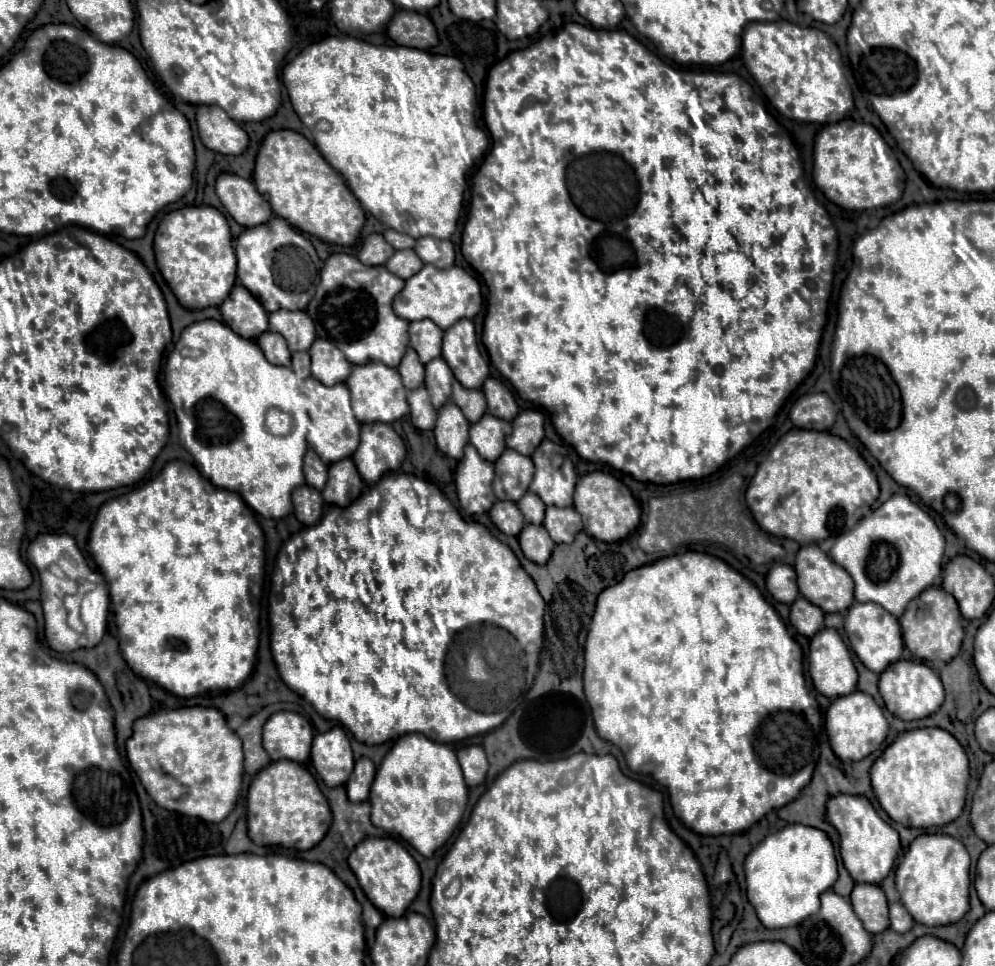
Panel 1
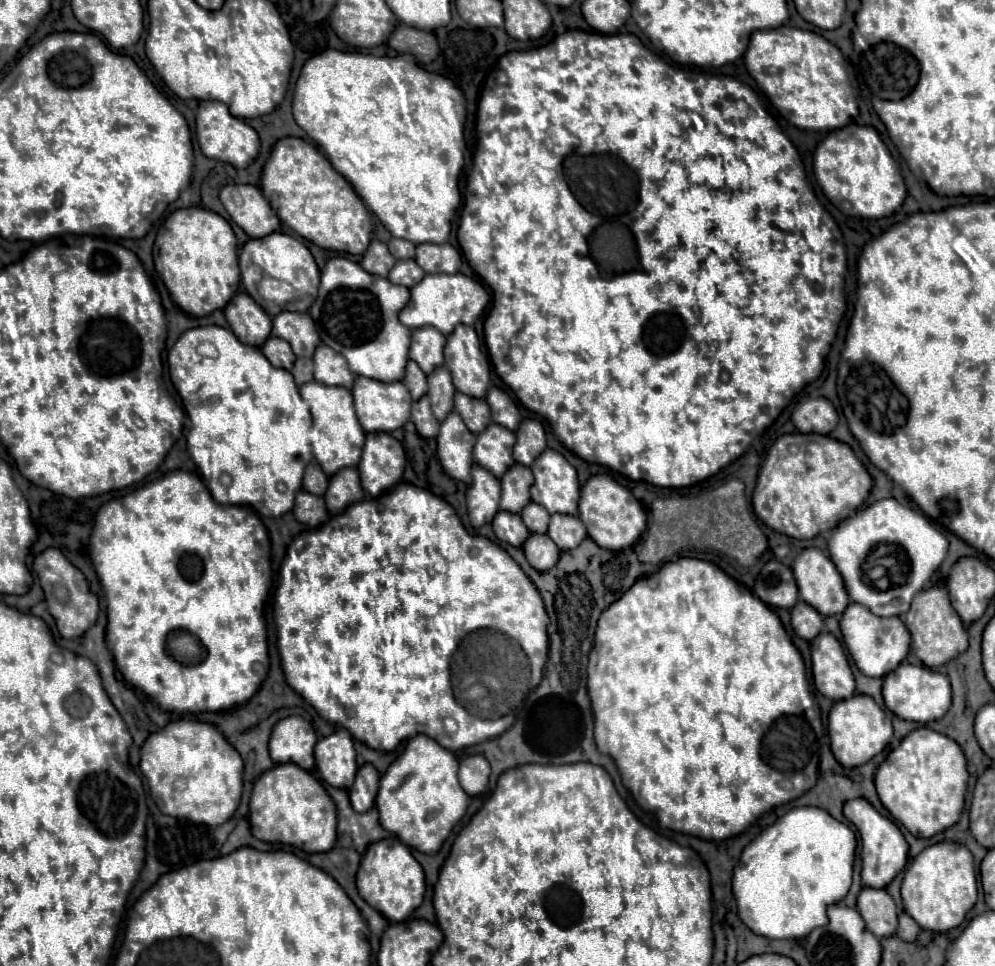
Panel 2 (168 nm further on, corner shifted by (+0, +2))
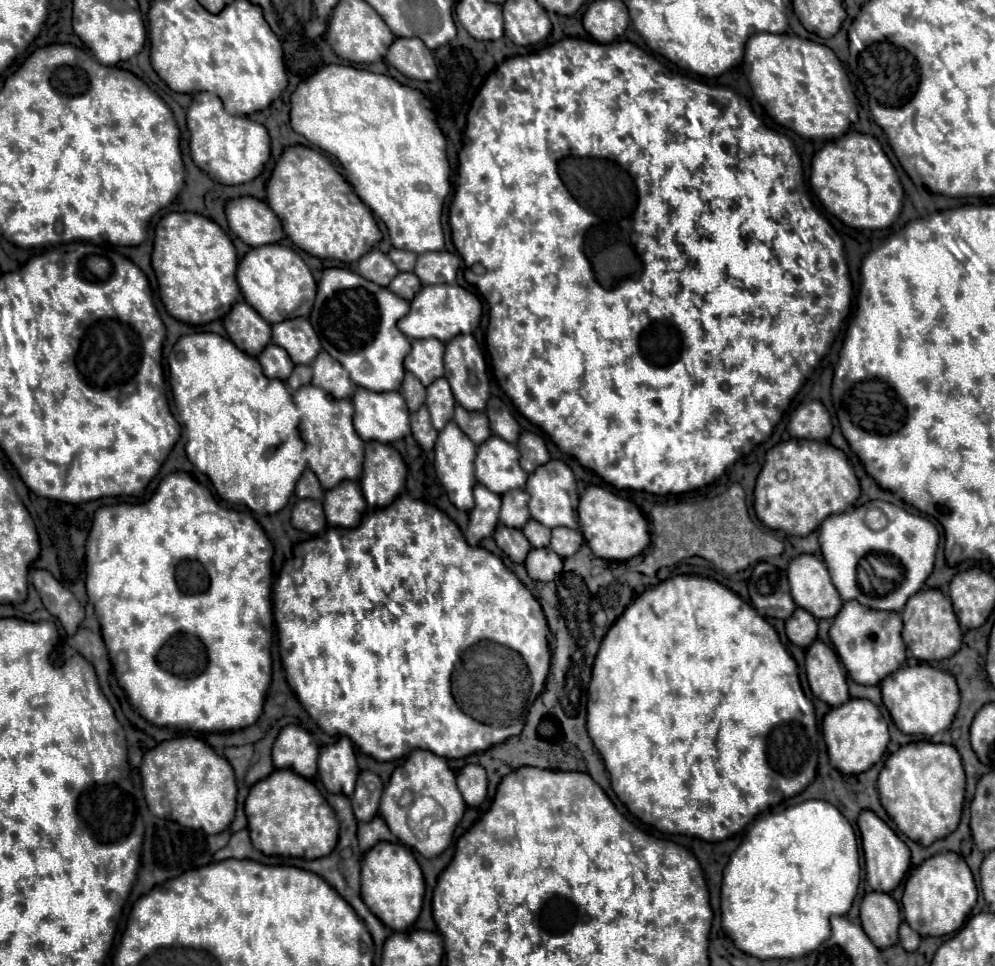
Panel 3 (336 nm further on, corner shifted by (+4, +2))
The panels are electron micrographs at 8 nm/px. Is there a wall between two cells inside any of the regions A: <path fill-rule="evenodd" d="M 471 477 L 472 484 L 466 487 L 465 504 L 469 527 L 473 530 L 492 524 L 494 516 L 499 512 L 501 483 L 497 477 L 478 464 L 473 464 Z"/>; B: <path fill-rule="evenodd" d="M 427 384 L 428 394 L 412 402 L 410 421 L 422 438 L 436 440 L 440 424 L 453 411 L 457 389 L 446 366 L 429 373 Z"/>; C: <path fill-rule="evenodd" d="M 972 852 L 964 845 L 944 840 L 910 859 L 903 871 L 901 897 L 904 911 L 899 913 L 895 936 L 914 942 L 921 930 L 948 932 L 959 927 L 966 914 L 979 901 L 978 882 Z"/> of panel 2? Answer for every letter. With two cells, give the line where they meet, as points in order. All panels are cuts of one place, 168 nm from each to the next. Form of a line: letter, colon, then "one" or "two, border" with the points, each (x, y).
A: one
B: two, border (427, 395), (432, 414), (439, 424)
C: two, border (904, 910), (913, 920), (921, 929)

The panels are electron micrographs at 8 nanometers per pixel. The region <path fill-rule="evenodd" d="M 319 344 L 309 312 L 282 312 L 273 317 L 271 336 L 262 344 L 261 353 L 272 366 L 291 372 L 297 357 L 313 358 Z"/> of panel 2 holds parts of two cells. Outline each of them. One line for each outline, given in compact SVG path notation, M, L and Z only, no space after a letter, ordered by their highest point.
M282 312L273 317L271 336L288 341L296 357L313 358L320 336L309 312Z
M274 336L268 337L268 340L262 344L261 353L268 359L269 364L285 369L285 372L291 372L297 359L288 341Z

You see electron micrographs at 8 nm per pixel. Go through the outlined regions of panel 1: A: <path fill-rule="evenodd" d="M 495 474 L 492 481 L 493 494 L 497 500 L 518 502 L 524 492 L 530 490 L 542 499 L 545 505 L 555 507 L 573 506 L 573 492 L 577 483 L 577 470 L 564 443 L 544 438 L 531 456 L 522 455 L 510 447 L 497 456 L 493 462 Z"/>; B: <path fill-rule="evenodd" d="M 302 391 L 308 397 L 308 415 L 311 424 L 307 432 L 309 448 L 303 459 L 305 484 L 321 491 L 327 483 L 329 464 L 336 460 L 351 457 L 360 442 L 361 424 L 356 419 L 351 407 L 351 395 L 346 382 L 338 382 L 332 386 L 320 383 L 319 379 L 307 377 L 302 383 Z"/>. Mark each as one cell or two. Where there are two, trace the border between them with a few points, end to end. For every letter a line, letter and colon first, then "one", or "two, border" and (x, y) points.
A: two, border (531, 456), (534, 470), (527, 486), (528, 489)
B: two, border (309, 446), (318, 455), (328, 464)

